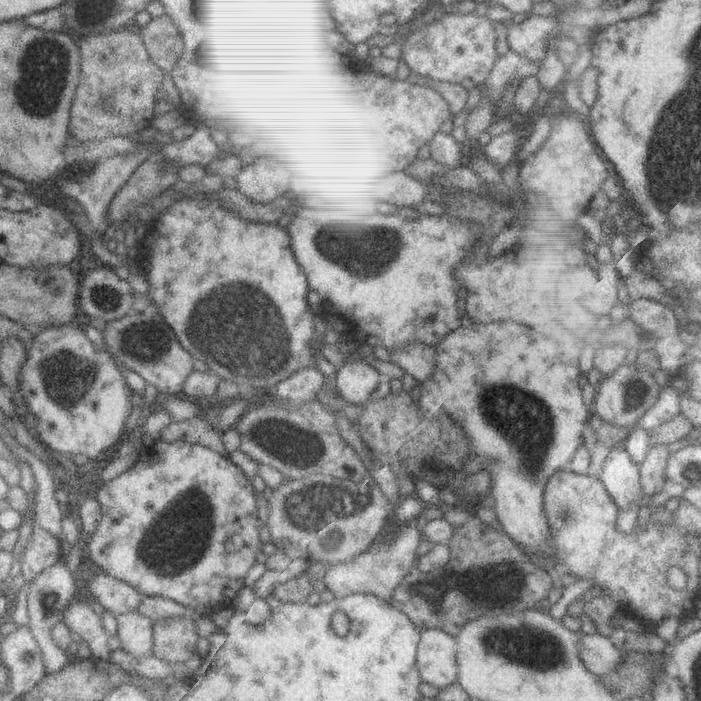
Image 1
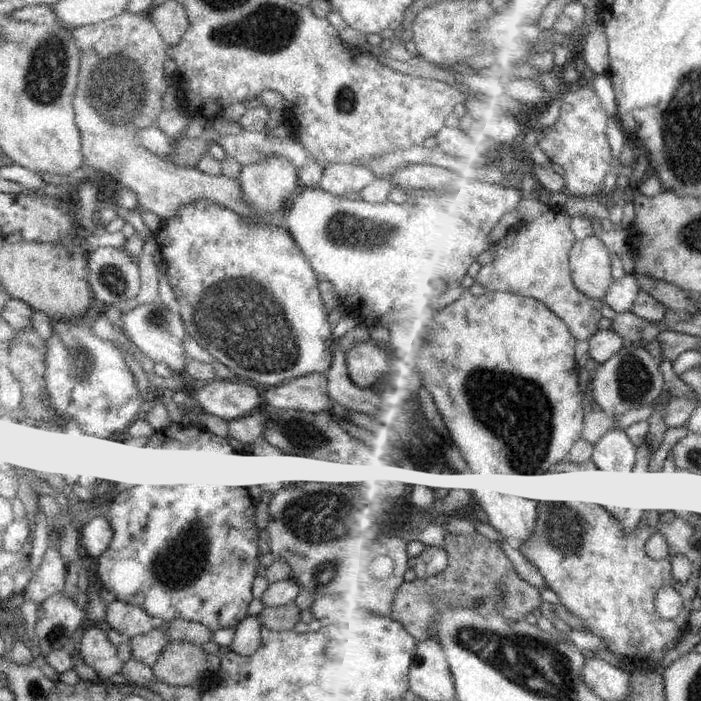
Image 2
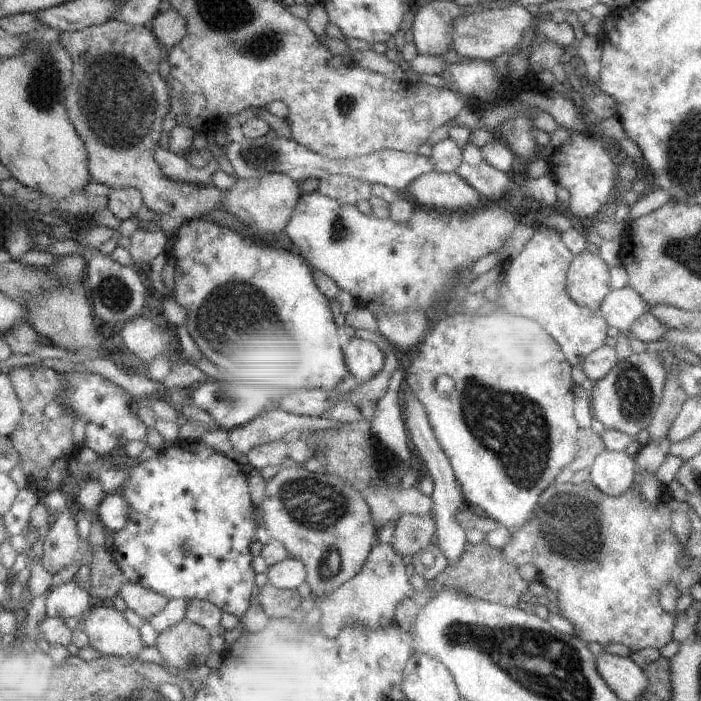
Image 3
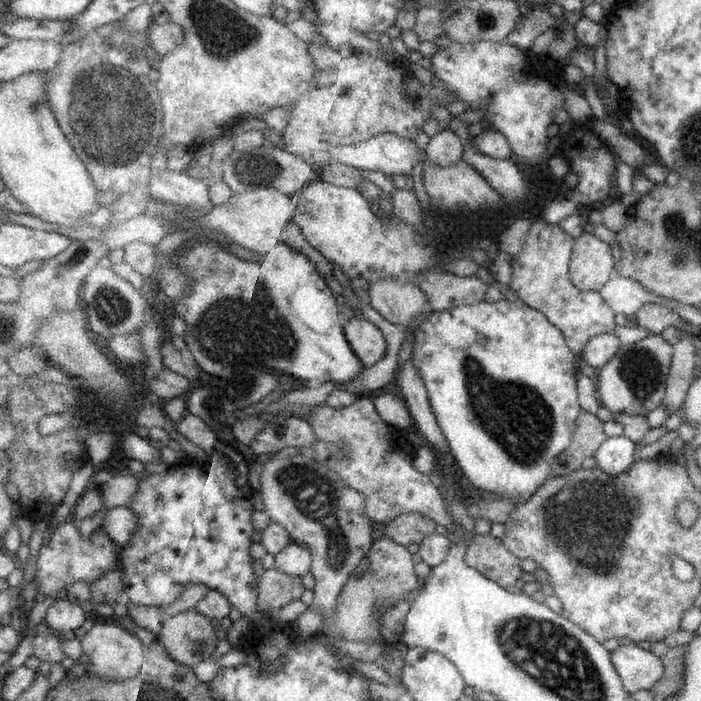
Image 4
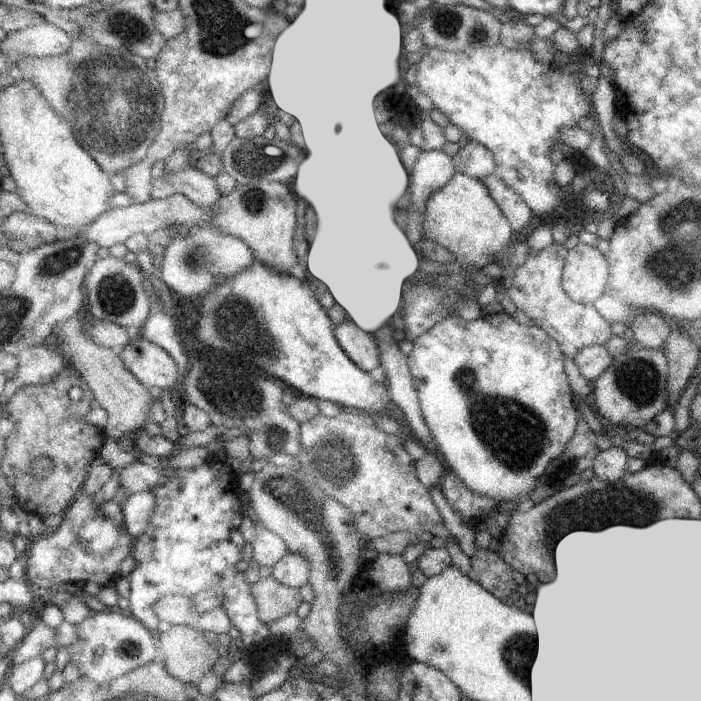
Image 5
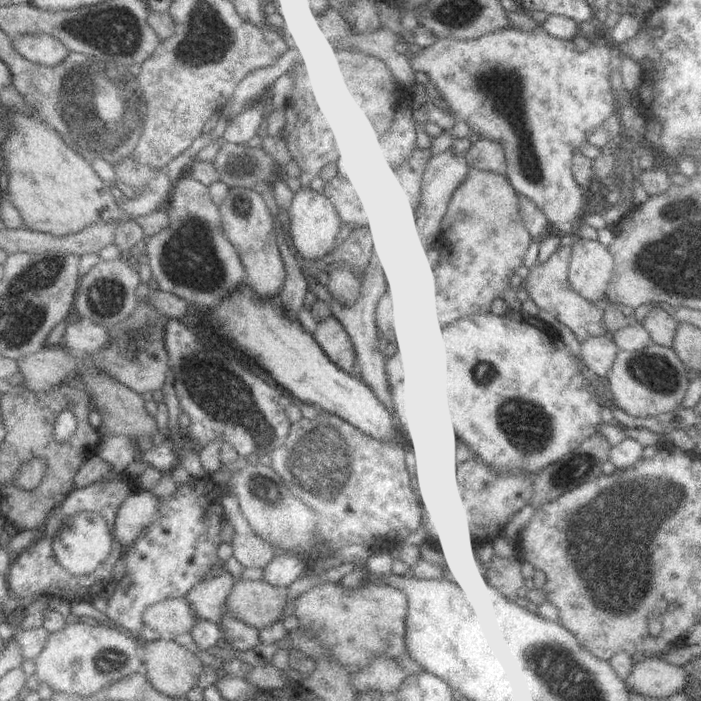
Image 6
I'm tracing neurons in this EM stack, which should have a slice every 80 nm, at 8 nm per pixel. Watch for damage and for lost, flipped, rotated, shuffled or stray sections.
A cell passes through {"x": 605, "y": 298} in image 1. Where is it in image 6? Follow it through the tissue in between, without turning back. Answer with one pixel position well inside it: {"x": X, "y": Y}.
{"x": 591, "y": 264}

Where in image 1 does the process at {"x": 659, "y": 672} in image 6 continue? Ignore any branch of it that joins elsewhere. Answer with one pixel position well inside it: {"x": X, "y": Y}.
{"x": 595, "y": 653}

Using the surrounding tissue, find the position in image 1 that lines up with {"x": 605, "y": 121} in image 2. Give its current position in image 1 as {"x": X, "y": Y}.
{"x": 595, "y": 151}

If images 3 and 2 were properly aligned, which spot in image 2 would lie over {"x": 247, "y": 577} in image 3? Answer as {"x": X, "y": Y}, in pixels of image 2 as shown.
{"x": 244, "y": 598}

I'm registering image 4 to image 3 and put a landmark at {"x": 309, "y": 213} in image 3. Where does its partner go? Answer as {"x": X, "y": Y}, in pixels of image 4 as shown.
{"x": 313, "y": 201}

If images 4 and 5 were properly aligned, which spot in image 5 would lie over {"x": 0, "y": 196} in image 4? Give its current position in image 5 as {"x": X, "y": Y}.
{"x": 3, "y": 184}

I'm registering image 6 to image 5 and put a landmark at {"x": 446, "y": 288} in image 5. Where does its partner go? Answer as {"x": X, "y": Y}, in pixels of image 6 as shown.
{"x": 465, "y": 282}

